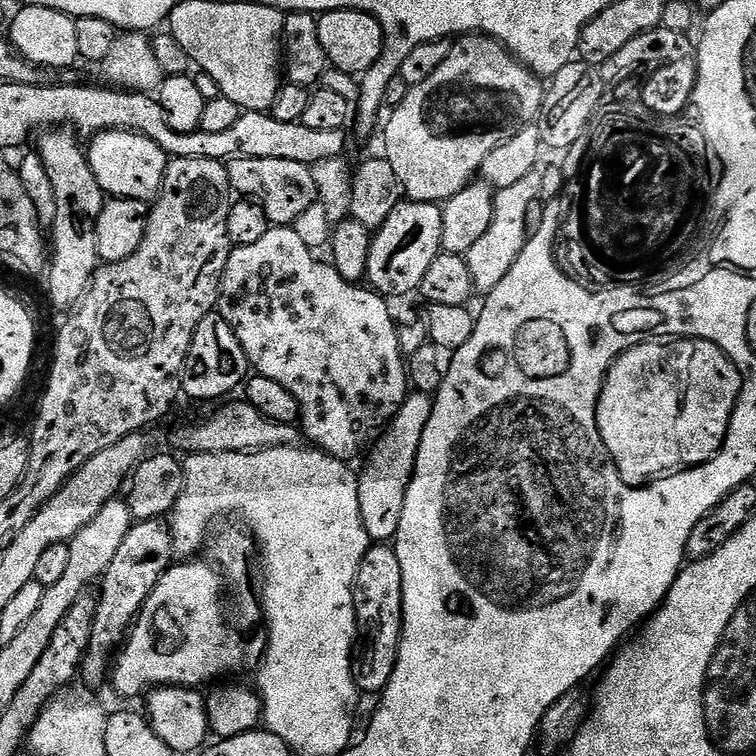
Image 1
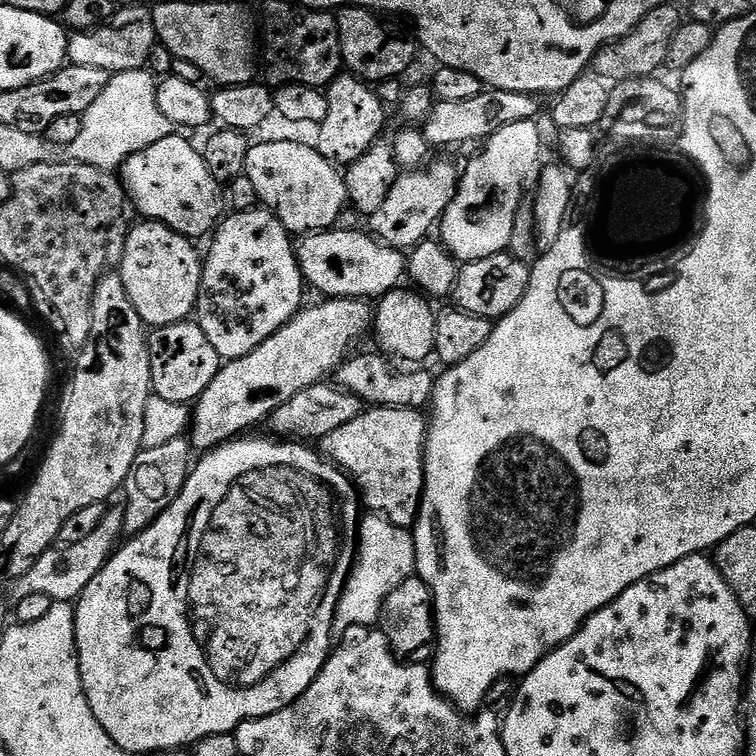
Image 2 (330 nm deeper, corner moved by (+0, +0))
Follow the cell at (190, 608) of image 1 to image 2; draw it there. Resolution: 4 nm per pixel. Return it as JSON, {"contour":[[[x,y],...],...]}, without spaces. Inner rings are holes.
{"contour":[[[256,434],[230,440],[227,444],[203,453],[199,457],[200,461],[197,459],[189,471],[188,479],[176,501],[151,526],[133,535],[128,540],[129,544],[121,543],[104,563],[104,569],[96,575],[94,582],[90,582],[80,599],[75,601],[76,649],[80,652],[80,677],[84,683],[84,693],[90,702],[90,710],[94,710],[94,718],[102,722],[102,730],[106,730],[112,741],[130,754],[168,752],[171,748],[187,749],[210,734],[235,733],[236,727],[242,722],[269,716],[290,706],[308,689],[309,681],[318,671],[315,663],[308,664],[303,652],[328,654],[333,651],[337,597],[328,593],[328,579],[336,568],[336,555],[341,555],[342,552],[344,528],[340,515],[344,513],[347,503],[345,494],[334,490],[321,476],[295,468],[302,462],[316,462],[321,453],[312,449],[315,447],[304,442],[293,442],[288,438],[267,440],[264,436],[252,435]],[[243,648],[294,648],[297,655],[282,662],[256,685],[237,687],[232,678],[233,655],[235,650]]]}

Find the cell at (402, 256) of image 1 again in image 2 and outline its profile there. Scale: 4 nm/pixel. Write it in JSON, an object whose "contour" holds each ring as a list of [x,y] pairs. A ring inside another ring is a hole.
{"contour":[[[333,227],[331,230],[314,232],[303,237],[304,240],[295,245],[296,258],[300,261],[300,272],[305,281],[321,292],[324,298],[339,298],[342,300],[364,300],[365,298],[381,298],[392,289],[399,289],[400,279],[406,276],[406,256],[401,249],[391,248],[375,236],[364,230],[347,232]]]}

